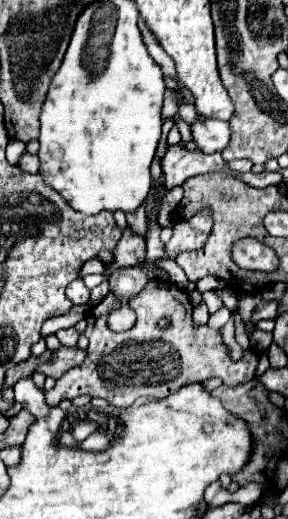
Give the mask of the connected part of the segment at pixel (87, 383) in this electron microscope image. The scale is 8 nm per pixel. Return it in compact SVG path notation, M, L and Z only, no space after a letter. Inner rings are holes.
M148 282L148 286L144 288L144 292L136 298L132 298L128 302L128 306L136 312L136 324L128 330L128 332L112 332L108 328L108 316L112 310L120 308L120 302L116 302L116 298L112 294L108 294L98 306L94 306L86 320L88 320L88 328L86 328L86 336L90 340L88 344L88 358L84 360L84 366L76 366L76 370L68 370L68 374L64 374L64 378L56 380L56 386L52 390L46 392L46 402L50 406L58 406L64 398L76 398L76 396L98 396L108 400L112 406L124 408L130 406L136 398L140 396L150 396L150 398L164 398L168 394L172 394L172 390L178 390L184 382L204 382L208 378L222 378L222 382L226 386L238 386L242 382L248 382L254 378L256 366L258 366L258 352L248 348L244 350L240 360L232 360L230 358L230 346L224 344L222 340L222 328L214 330L208 324L204 326L196 326L194 318L192 318L192 302L188 298L188 294L184 290L178 290L172 282ZM166 318L170 324L166 328L160 328L160 320Z

